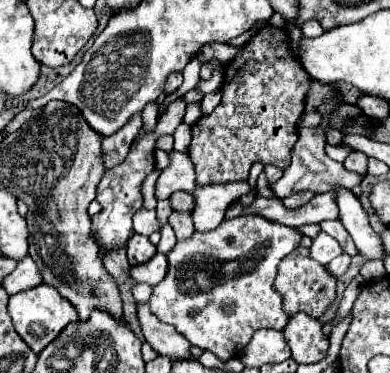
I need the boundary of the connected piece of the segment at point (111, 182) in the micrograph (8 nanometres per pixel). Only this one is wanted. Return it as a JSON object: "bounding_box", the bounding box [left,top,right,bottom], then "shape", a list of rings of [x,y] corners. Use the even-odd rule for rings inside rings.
{"bounding_box":[92,99,186,257],"shape":[[[176,99],[166,113],[158,119],[158,125],[154,131],[142,131],[134,143],[130,145],[130,153],[128,157],[114,165],[112,169],[108,169],[98,185],[98,193],[96,193],[96,201],[102,205],[102,211],[96,213],[92,217],[92,237],[100,247],[100,257],[104,251],[108,249],[120,249],[126,247],[126,241],[134,235],[132,229],[132,215],[142,207],[142,183],[144,179],[156,169],[156,161],[154,161],[154,149],[156,149],[156,141],[162,135],[174,135],[176,127],[182,123],[184,117],[184,109],[186,103],[182,103],[182,99]]]}

